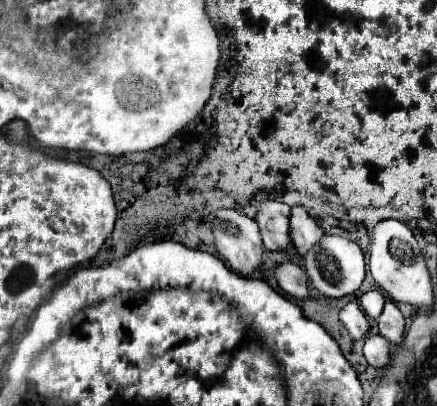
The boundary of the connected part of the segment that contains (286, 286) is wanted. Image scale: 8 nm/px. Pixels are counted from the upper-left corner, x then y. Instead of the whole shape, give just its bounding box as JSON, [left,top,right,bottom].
[274,263,308,299]

